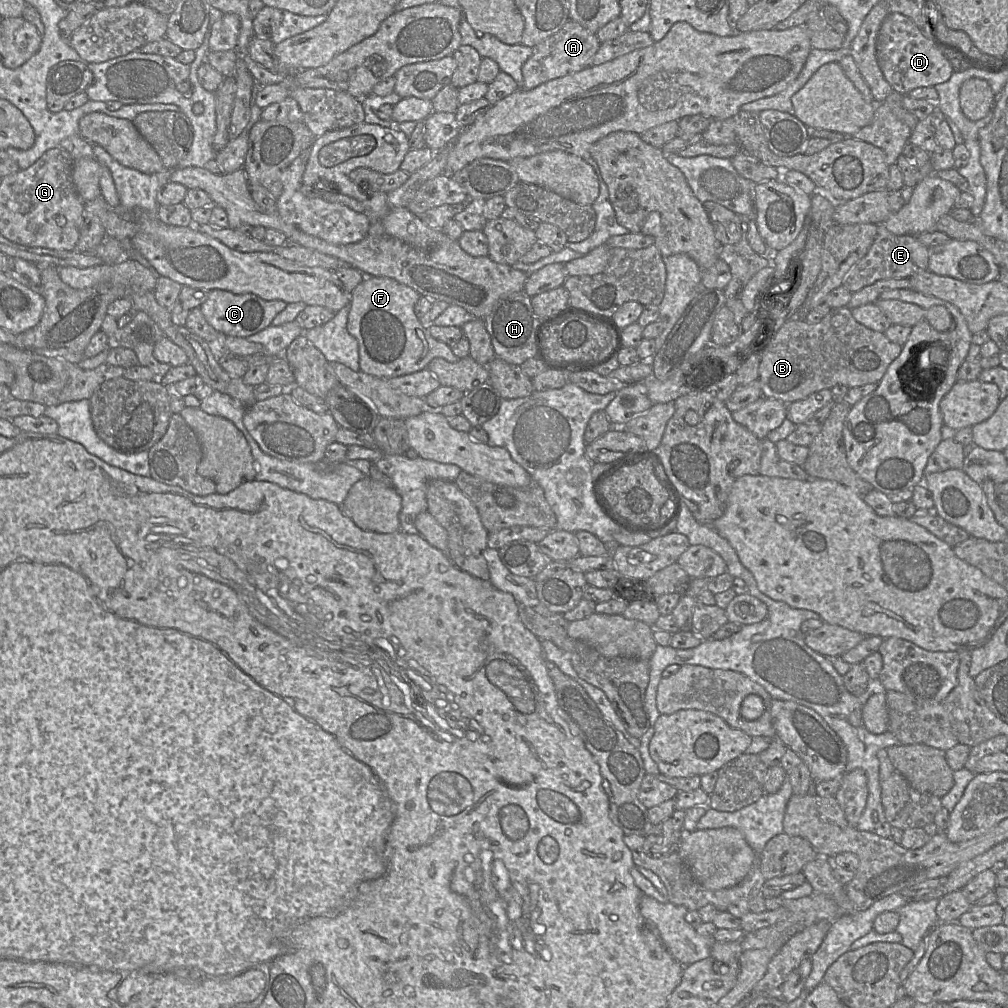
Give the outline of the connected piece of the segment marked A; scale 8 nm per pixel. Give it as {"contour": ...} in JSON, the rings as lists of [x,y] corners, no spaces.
{"contour":[[[569,19],[558,32],[533,48],[532,55],[522,66],[523,80],[520,88],[530,90],[552,79],[592,66],[593,58],[599,47],[600,42],[595,33]]]}

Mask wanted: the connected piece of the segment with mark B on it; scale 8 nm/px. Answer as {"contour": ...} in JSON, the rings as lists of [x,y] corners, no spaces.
{"contour":[[[846,307],[831,308],[822,320],[810,324],[803,317],[788,319],[777,331],[769,344],[760,353],[759,382],[762,395],[785,404],[803,400],[823,389],[832,389],[838,384],[848,388],[866,384],[878,384],[888,366],[899,356],[902,346],[890,341],[884,333],[873,331],[858,323],[852,316],[852,309]]]}

